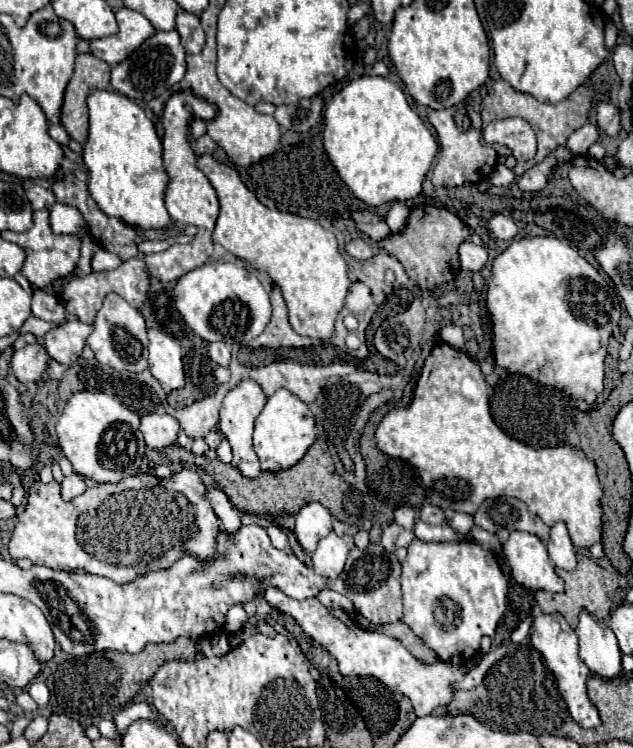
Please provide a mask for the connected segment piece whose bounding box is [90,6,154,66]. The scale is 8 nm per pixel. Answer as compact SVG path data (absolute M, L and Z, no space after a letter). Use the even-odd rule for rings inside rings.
M118 8L118 34L90 40L90 54L104 60L110 66L120 64L128 54L132 54L146 38L154 34L152 24L136 10Z

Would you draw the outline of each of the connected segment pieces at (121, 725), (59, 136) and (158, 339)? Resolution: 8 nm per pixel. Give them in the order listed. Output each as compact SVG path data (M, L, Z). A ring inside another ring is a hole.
M134 702L134 704L126 706L114 718L114 722L116 722L116 726L118 726L120 732L124 732L134 720L152 720L152 722L156 722L156 712L150 708L148 702Z
M50 124L50 126L48 126L48 132L50 132L50 136L52 136L58 144L68 144L68 142L70 142L68 132L66 132L60 124Z
M148 330L148 340L150 340L148 364L152 376L170 388L182 388L184 364L178 340L162 330Z

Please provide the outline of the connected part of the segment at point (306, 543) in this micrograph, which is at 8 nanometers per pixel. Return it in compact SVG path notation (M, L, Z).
M310 502L296 514L294 534L300 546L308 554L316 550L316 544L320 542L320 538L324 538L330 530L332 530L332 516L328 508L324 508L320 502Z

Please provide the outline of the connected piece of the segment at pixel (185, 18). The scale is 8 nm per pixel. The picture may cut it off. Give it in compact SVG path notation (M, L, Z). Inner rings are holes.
M180 10L176 16L176 30L178 30L180 42L188 54L200 54L202 52L206 36L204 36L204 30L202 30L196 14Z

